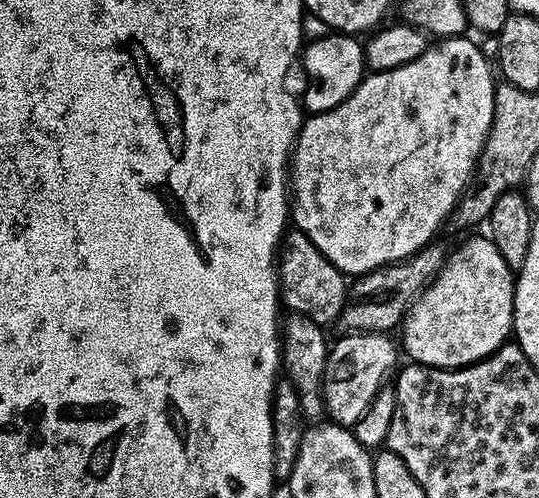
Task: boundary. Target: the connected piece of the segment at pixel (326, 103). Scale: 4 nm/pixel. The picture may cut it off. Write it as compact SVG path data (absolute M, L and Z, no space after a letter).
M326 34L323 40L318 40L315 44L307 43L304 48L304 55L301 57L301 67L306 67L306 100L304 96L304 108L307 113L319 116L325 112L336 110L356 90L362 85L362 81L368 75L368 61L366 59L366 44L357 36L344 36L341 34Z

